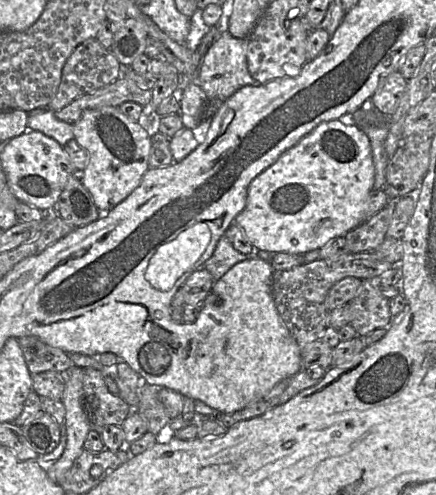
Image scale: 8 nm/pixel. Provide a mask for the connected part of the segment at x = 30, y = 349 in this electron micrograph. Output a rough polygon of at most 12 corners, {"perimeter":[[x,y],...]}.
{"perimeter":[[38,337],[18,341],[32,375],[64,373],[68,353]]}

